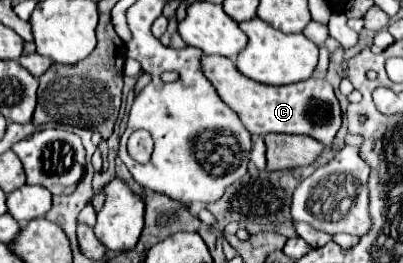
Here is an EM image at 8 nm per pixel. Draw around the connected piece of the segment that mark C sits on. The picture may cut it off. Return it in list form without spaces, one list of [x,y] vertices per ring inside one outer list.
[[[219,55],[203,57],[203,73],[215,85],[219,97],[241,117],[243,125],[251,135],[309,135],[321,141],[325,147],[333,145],[333,139],[341,127],[341,105],[327,79],[309,77],[305,81],[281,87],[261,85],[257,81],[247,79],[231,59]]]

